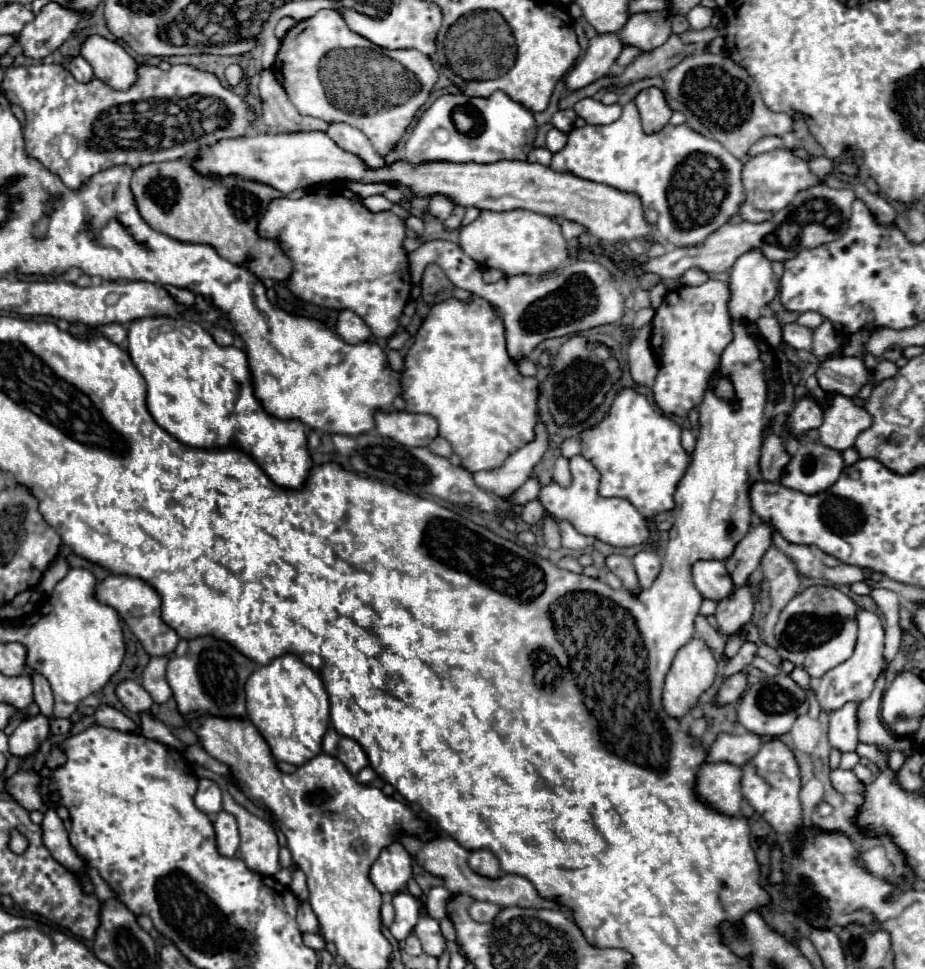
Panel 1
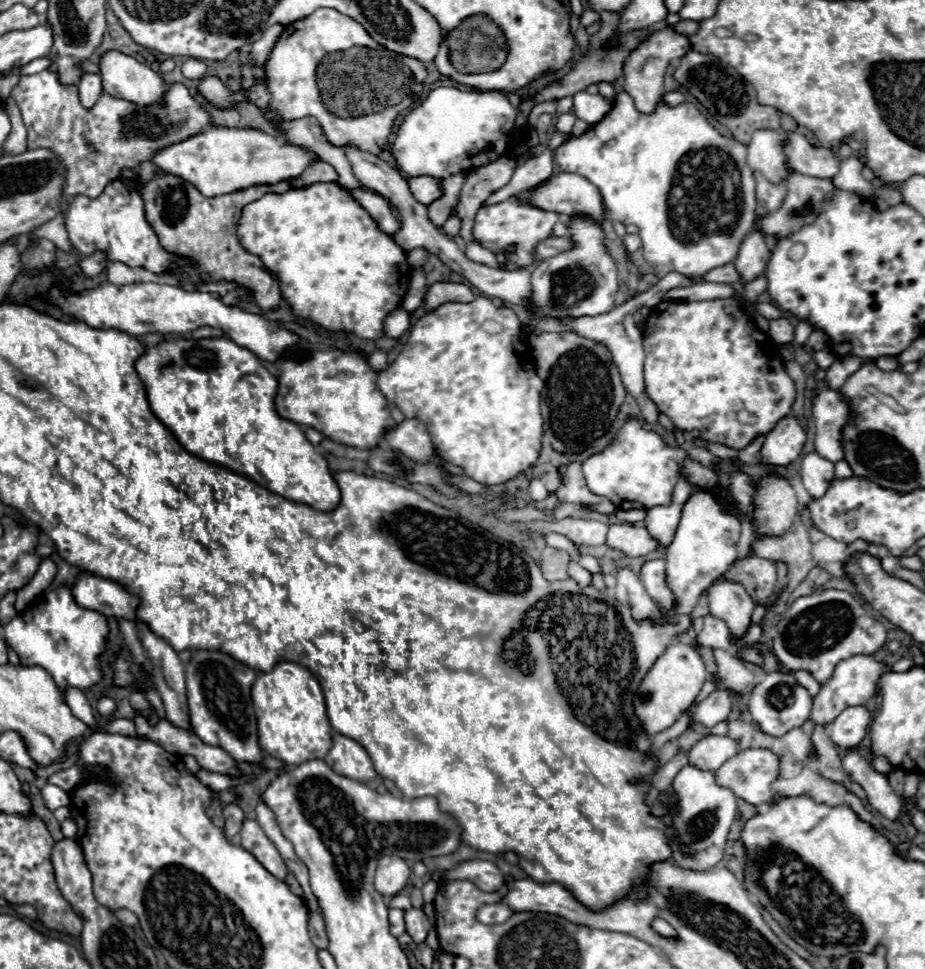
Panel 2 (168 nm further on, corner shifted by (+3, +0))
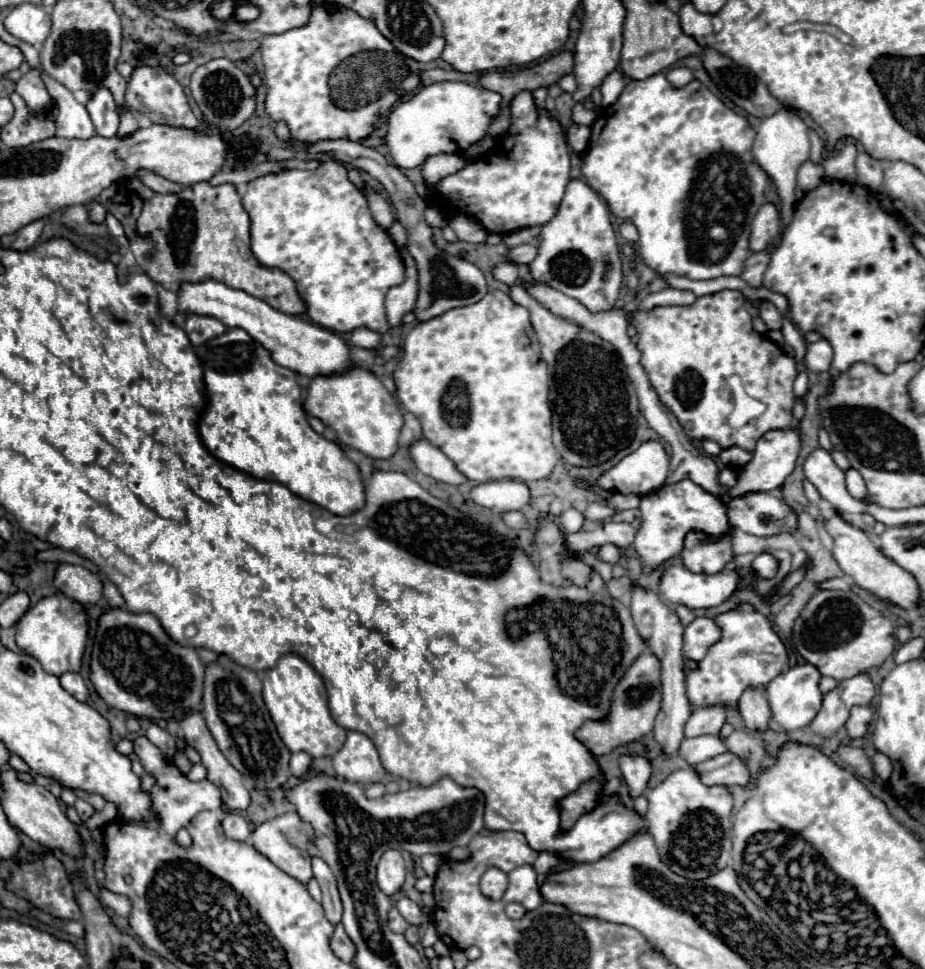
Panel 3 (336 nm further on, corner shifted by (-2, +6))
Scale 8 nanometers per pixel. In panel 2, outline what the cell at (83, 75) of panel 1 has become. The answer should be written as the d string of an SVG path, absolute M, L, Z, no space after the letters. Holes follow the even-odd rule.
M84 73L78 83L78 89L80 89L80 101L86 109L90 109L96 103L98 95L104 91L100 77L94 73Z

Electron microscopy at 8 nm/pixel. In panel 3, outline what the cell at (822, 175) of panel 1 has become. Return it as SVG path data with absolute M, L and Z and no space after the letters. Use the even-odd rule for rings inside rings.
M813 129L809 131L809 139L811 139L811 161L821 163L821 157L823 157L823 141L821 141L821 137Z

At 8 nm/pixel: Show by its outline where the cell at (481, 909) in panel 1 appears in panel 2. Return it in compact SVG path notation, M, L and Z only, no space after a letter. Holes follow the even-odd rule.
M492 903L492 905L480 907L478 913L476 913L476 919L480 923L494 925L494 923L504 923L510 915L512 915L512 909L508 905L504 905L504 903Z

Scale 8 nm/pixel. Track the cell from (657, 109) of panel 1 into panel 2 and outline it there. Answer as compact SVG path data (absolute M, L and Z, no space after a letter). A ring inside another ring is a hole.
M666 27L662 31L654 31L646 41L642 41L638 45L636 51L632 51L628 61L624 63L624 89L634 99L638 111L652 113L652 111L656 111L658 105L662 105L662 101L664 101L664 87L662 87L664 71L666 71L670 59L684 57L690 49L692 49L692 45L690 45L688 37L678 35L672 27Z

